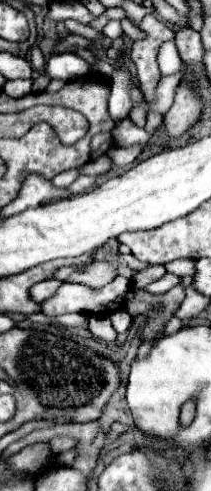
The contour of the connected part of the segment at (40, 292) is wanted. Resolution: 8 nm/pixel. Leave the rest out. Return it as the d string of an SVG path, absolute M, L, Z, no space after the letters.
M46 279L46 281L38 283L38 285L34 285L34 289L30 293L32 293L34 301L42 303L42 301L50 299L52 295L56 295L56 291L58 291L60 285L62 285L62 281L58 281L58 279Z

